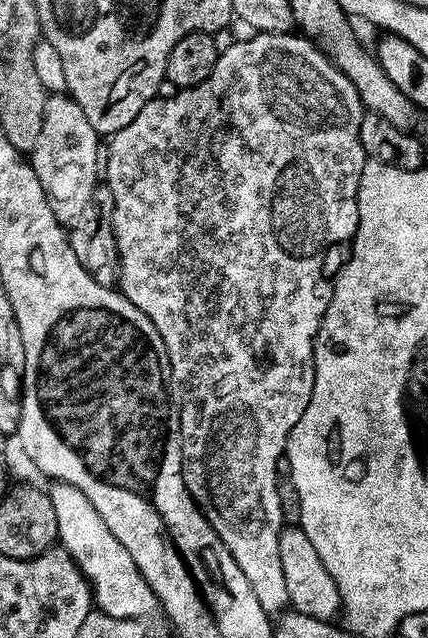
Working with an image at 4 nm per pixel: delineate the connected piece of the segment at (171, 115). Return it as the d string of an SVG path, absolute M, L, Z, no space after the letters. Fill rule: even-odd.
M266 31L251 37L249 41L237 41L231 45L231 49L228 49L227 52L218 54L215 69L211 73L211 77L207 77L207 81L194 87L174 90L172 93L174 95L169 95L166 99L155 97L147 105L143 105L143 109L139 109L135 121L131 121L131 125L123 125L123 129L119 129L119 133L115 133L108 140L109 156L106 159L104 156L103 159L103 179L113 194L113 228L115 229L118 266L117 283L121 294L127 297L127 301L131 301L131 305L135 305L135 309L139 309L139 313L143 313L149 318L151 325L155 325L155 329L159 329L159 337L163 337L163 345L167 349L169 368L173 378L177 412L181 414L181 472L185 487L189 490L189 496L196 501L198 507L205 514L205 519L213 526L215 533L223 541L223 545L231 553L231 557L235 557L235 565L239 565L239 569L243 569L243 577L247 577L247 585L251 585L251 593L255 593L259 605L263 605L263 609L270 613L281 613L289 607L289 598L287 597L287 580L283 577L283 565L279 562L279 537L283 522L279 494L276 492L278 479L276 462L286 454L291 429L295 429L299 417L303 417L303 413L311 401L311 393L315 389L313 346L317 340L319 325L327 313L329 299L333 296L330 276L325 276L325 258L328 257L329 251L335 250L340 243L348 244L357 233L357 190L361 184L361 174L367 162L367 156L361 144L361 116L363 114L361 98L355 85L351 85L347 76L332 63L329 56L317 46L312 38L302 37L297 33L280 35Z

